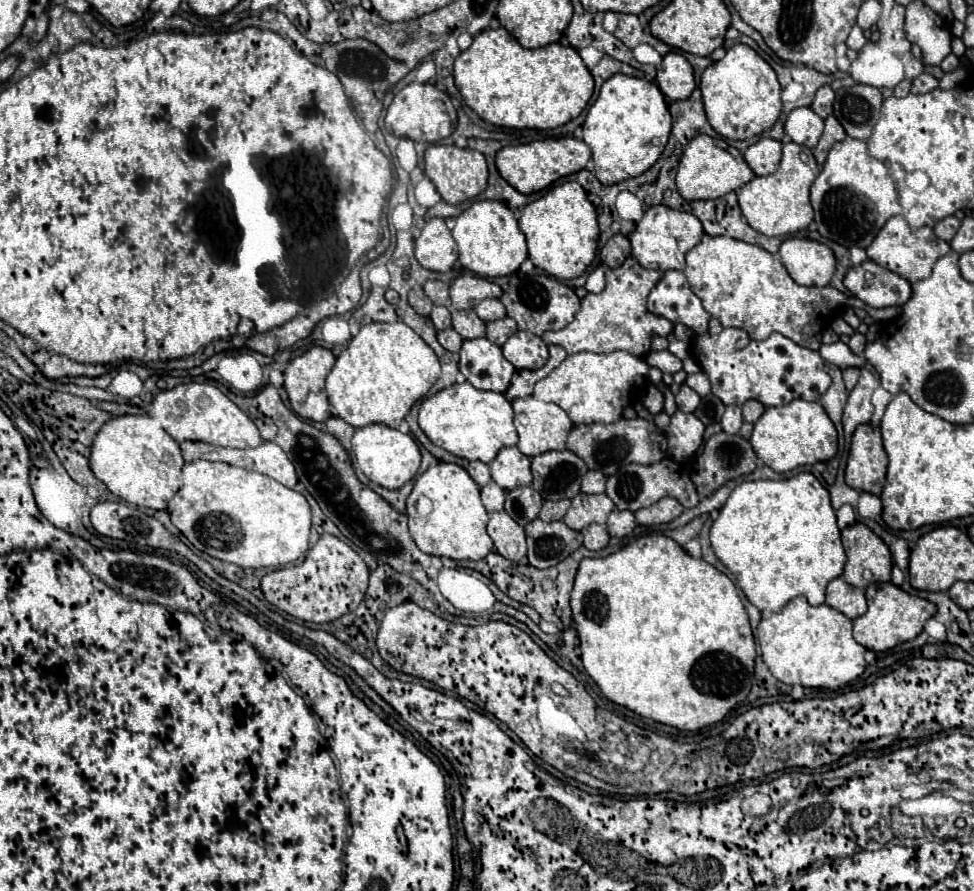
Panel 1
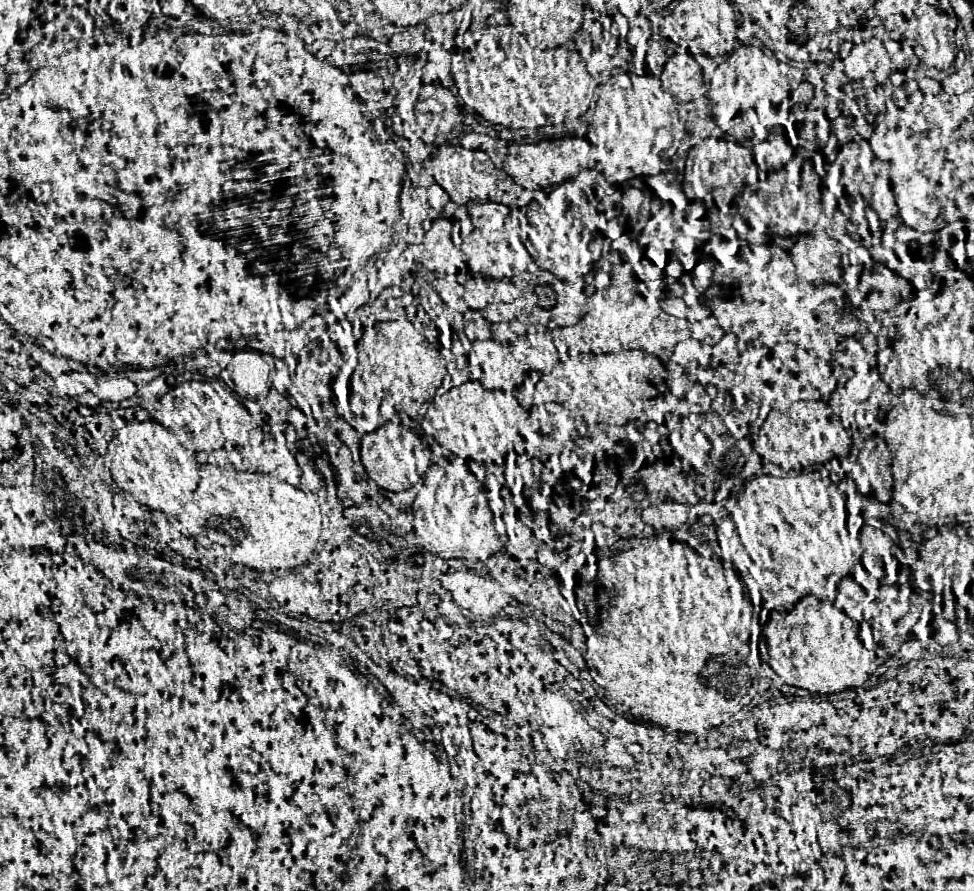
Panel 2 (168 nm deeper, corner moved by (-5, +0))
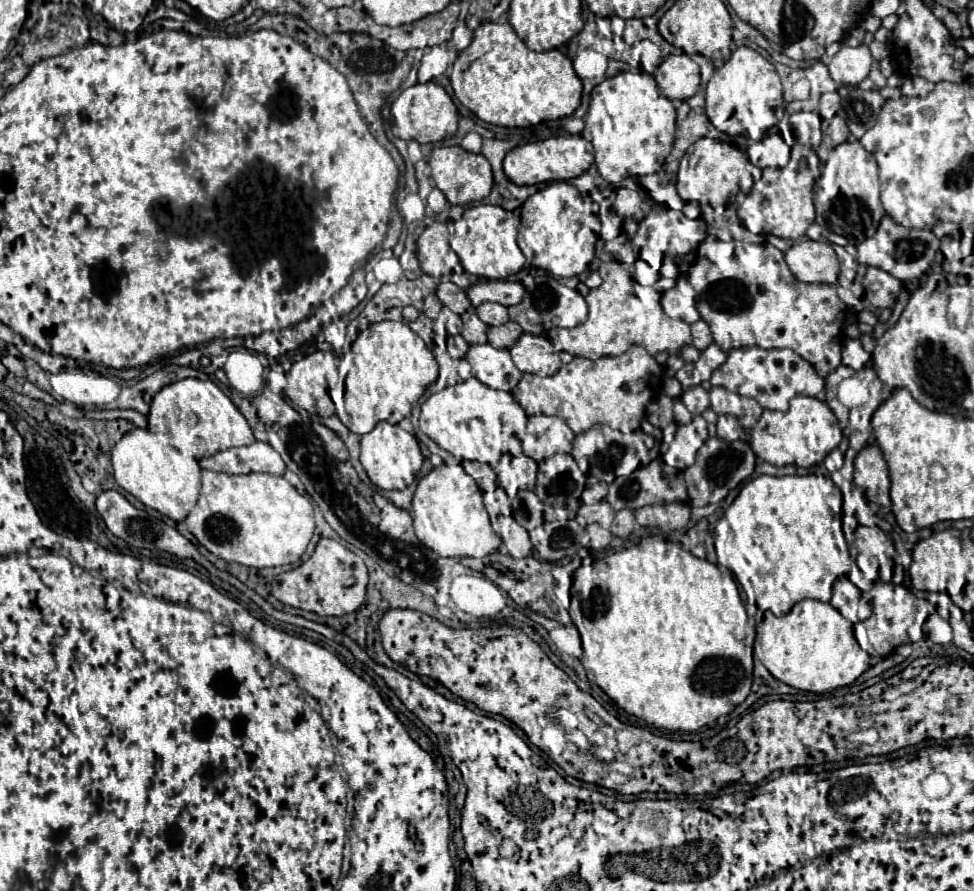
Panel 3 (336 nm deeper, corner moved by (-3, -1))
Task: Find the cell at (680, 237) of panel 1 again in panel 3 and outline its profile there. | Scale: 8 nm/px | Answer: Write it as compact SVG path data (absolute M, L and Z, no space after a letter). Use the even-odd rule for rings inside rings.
M655 204L652 211L639 223L636 237L632 239L632 243L634 243L636 255L640 259L644 259L652 269L656 269L660 273L665 252L672 252L672 255L676 255L678 263L690 265L694 261L698 245L700 245L700 241L704 240L704 237L706 237L706 221L702 219L701 214L696 221L692 221L692 219L684 215L682 210L676 211Z

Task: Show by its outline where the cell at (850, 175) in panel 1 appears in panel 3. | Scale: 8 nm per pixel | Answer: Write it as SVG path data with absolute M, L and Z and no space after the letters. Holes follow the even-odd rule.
M846 141L832 149L828 161L824 163L822 175L814 185L814 205L816 223L822 227L822 237L836 245L860 245L872 237L886 215L880 205L880 181L876 159L858 143Z

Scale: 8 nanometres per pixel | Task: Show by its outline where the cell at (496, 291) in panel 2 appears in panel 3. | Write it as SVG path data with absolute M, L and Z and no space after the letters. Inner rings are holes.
M482 281L482 283L468 287L466 295L474 307L486 301L510 307L522 301L524 287L522 283L516 283L516 281Z

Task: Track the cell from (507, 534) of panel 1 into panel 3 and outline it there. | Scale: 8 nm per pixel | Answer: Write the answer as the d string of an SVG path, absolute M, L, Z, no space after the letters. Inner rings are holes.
M504 517L498 521L498 533L500 533L508 553L514 559L522 559L522 557L532 555L532 543L530 543L528 531L522 525L518 525L512 517Z

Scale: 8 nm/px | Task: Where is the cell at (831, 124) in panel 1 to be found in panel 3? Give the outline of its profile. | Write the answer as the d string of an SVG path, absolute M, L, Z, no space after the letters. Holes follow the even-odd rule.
M834 117L830 121L822 121L822 143L816 149L820 161L824 163L828 153L834 147L838 147L840 143L844 143L848 139L848 135L850 135L850 131L848 131L848 125L846 125L846 121L842 117Z

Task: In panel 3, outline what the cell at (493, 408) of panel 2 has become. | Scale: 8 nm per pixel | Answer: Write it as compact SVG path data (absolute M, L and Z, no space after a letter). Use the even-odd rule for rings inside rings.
M470 377L454 387L430 395L422 403L420 431L456 459L470 459L496 467L514 435L512 421L526 421L526 415L514 401L512 393L490 389L476 377Z

